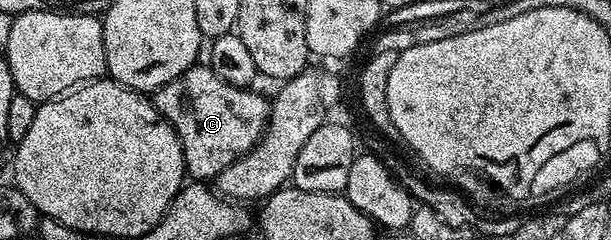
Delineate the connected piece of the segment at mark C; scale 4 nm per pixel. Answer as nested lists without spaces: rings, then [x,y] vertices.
[[[195,63],[164,87],[154,90],[154,106],[176,131],[191,178],[217,178],[224,167],[244,156],[262,138],[270,117],[270,101],[254,91],[228,83],[206,63]]]

